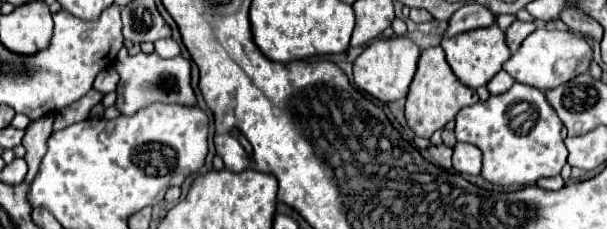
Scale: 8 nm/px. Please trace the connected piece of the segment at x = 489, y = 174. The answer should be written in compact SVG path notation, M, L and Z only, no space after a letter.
M513 84L511 90L499 96L489 96L487 102L477 102L475 106L467 106L457 114L457 126L455 134L459 142L475 144L483 152L483 172L481 176L493 184L501 186L527 186L535 184L539 178L551 178L561 172L561 168L567 162L567 148L561 138L561 120L555 114L555 110L545 100L545 94L537 88L531 88L527 84Z

